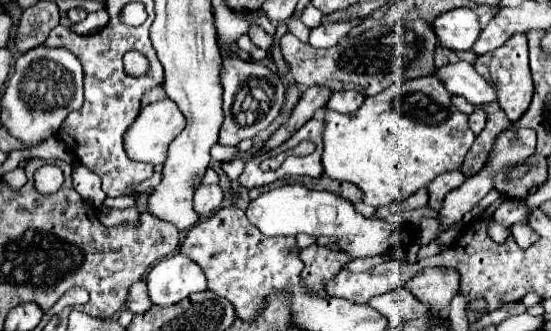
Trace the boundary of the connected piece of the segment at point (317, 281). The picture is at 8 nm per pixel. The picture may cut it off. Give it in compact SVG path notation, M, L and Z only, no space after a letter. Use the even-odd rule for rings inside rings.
M312 244L304 250L300 250L300 260L304 262L304 270L300 274L302 286L314 294L326 298L326 290L324 290L326 282L332 280L340 272L342 264L346 264L350 258L348 258L348 254L330 250L328 246Z

